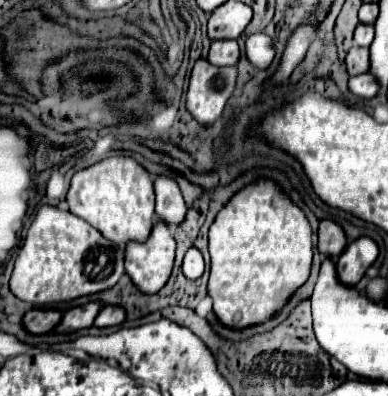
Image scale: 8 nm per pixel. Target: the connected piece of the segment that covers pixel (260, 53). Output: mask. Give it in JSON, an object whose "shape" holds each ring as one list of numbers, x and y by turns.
{"shape":[[256,33,248,37,246,41,246,53,254,67,268,69,276,57,276,49,272,45,272,39,266,33]]}

